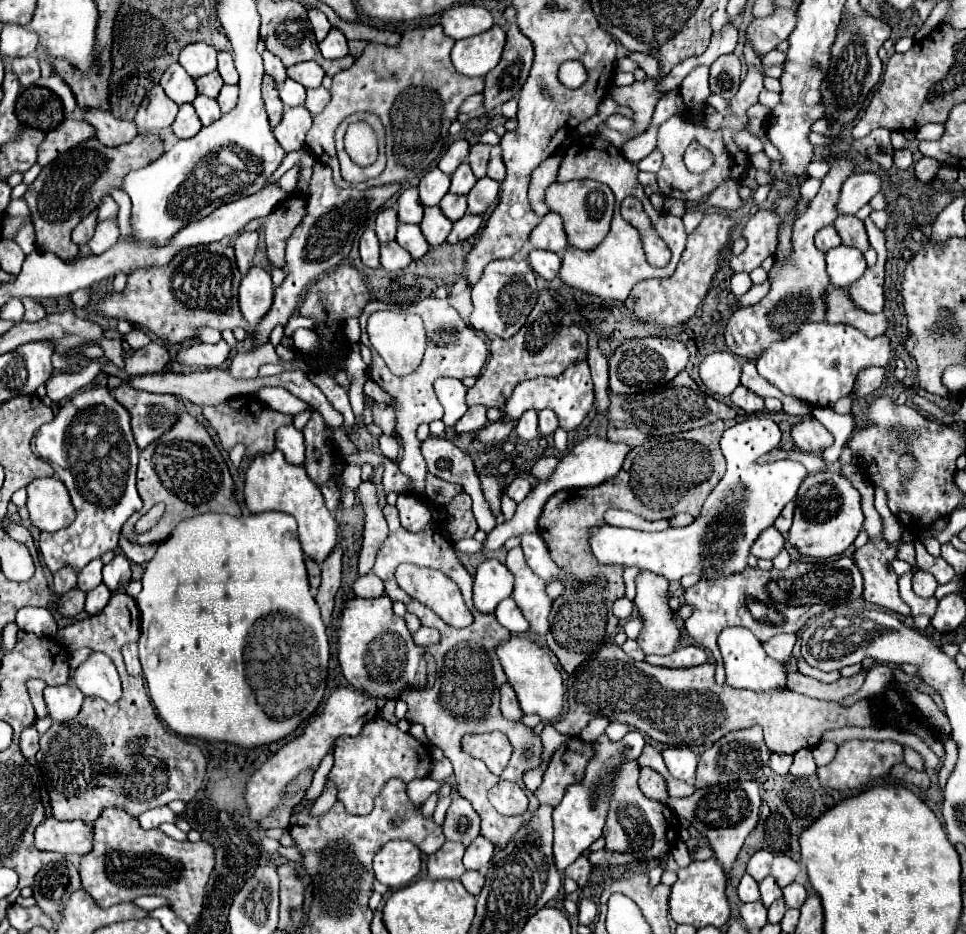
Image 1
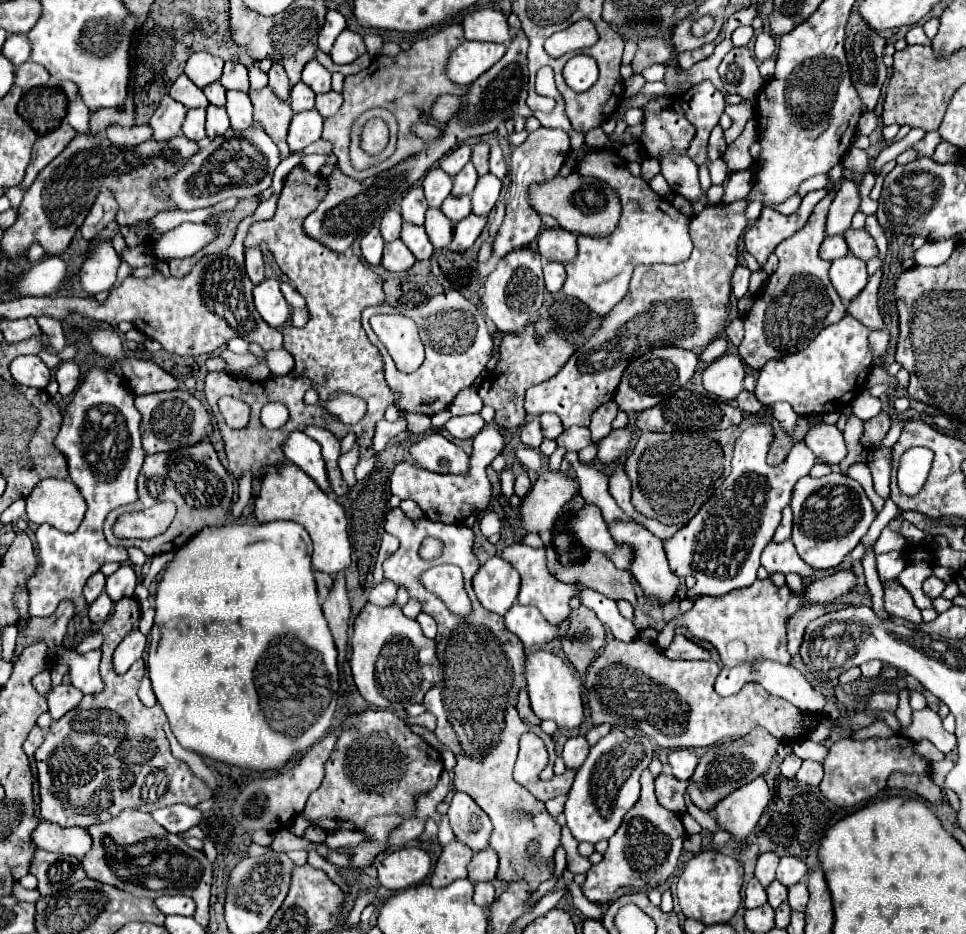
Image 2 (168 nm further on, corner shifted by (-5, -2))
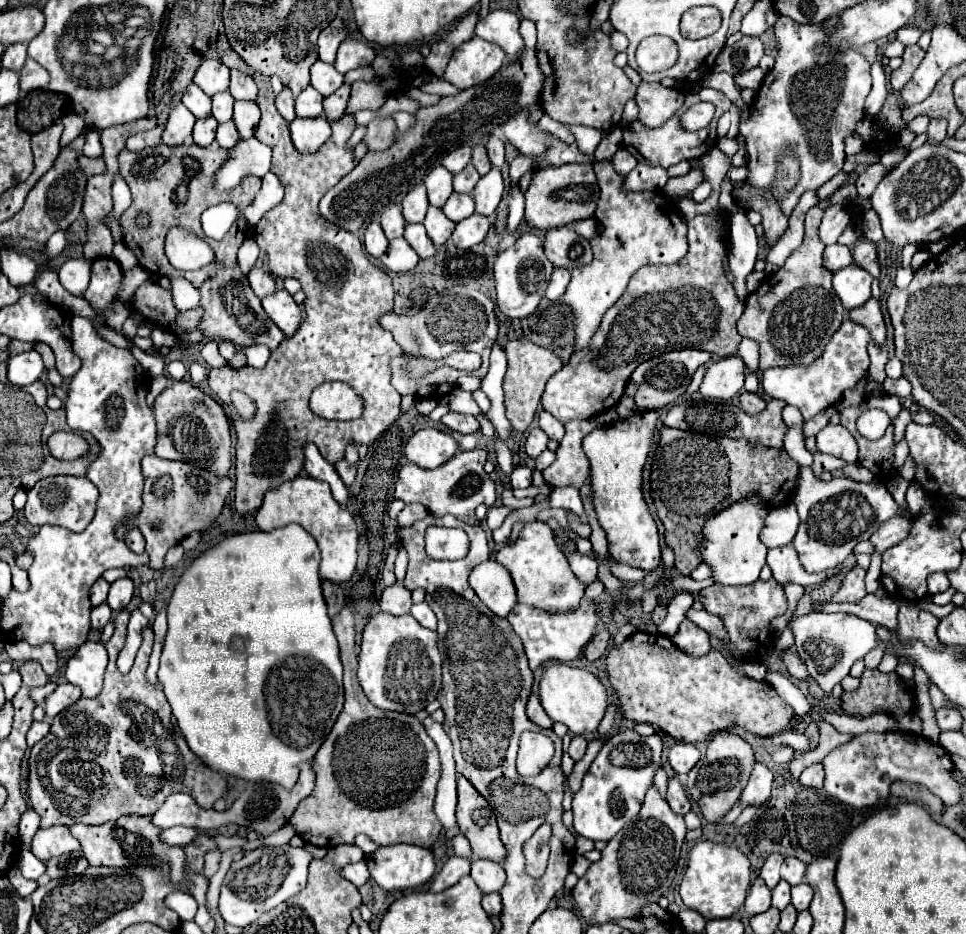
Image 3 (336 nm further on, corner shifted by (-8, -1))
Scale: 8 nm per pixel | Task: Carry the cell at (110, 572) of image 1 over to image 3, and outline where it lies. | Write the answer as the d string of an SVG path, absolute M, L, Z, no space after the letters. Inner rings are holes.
M129 576L119 578L119 580L115 580L115 582L111 584L111 588L109 588L109 598L107 598L107 604L109 604L115 612L119 612L119 610L123 610L123 608L131 602L133 594L135 594L133 580L131 580Z

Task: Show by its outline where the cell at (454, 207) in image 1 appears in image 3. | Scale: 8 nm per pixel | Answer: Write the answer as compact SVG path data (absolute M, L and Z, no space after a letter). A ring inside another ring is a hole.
M451 194L449 200L443 206L443 212L447 214L447 218L451 218L453 222L459 222L467 216L471 216L473 210L473 198L469 194Z

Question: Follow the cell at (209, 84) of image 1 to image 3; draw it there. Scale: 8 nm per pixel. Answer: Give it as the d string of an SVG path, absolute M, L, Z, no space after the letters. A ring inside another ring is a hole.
M221 92L213 96L213 116L217 122L227 122L233 118L233 96L229 92Z

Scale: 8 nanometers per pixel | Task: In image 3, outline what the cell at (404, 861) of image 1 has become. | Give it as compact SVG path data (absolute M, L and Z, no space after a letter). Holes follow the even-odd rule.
M413 844L381 846L365 856L365 862L373 880L385 890L411 890L435 874L433 852Z

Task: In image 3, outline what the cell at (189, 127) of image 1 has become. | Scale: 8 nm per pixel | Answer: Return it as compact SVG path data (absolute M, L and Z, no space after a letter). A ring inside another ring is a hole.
M213 116L197 120L193 126L193 140L199 146L209 146L215 140L215 128L217 128L217 120Z

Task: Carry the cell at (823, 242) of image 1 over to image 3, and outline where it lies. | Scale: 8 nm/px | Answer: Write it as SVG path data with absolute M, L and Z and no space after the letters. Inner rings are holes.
M831 244L825 248L823 252L823 264L827 270L835 272L843 266L849 266L853 262L853 256L851 256L851 250L849 246L843 246L843 244Z

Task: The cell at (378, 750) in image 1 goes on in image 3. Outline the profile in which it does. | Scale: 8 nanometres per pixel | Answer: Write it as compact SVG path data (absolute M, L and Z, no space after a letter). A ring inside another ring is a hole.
M349 606L333 618L333 632L339 640L345 668L345 706L331 734L315 754L315 790L299 804L289 822L305 842L323 848L353 844L357 834L367 834L379 846L405 842L429 848L443 830L433 812L441 776L437 746L415 716L397 712L387 714L375 708L363 694L357 680L355 626ZM395 778L405 778L405 796L395 796L395 788L399 786Z

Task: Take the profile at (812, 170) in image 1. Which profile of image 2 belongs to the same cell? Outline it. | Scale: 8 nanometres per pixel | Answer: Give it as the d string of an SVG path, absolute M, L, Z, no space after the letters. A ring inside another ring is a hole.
M844 181L830 205L826 217L826 235L842 235L850 227L852 215L858 211L858 205L860 205L858 185L852 181Z

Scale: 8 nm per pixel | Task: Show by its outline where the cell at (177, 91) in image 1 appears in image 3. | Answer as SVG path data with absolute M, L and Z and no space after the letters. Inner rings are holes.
M189 84L187 90L183 92L181 102L197 116L197 118L207 118L211 116L211 98L195 84Z

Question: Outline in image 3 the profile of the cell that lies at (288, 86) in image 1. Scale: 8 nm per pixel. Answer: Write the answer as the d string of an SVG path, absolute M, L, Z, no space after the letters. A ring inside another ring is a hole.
M307 86L297 98L295 98L295 110L297 110L297 116L305 118L305 116L323 116L323 106L321 106L321 100L323 96L313 88L313 86Z

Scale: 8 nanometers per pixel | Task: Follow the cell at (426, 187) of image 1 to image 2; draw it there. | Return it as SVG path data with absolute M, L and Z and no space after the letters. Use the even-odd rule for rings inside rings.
M434 167L424 177L424 193L430 207L440 207L442 201L450 195L452 189L452 177L444 173L440 167Z

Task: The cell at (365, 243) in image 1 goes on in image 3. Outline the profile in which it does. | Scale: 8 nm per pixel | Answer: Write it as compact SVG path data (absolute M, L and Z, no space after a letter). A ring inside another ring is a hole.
M371 222L365 230L365 248L373 258L381 258L387 250L387 238L377 222Z

